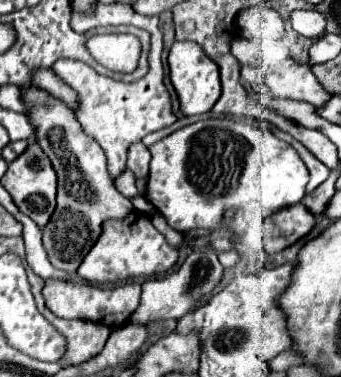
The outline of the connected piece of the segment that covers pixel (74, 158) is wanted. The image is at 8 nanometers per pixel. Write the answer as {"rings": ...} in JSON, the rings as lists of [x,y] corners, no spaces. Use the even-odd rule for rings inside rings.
{"rings":[[[40,88],[22,90],[22,98],[30,106],[28,116],[38,128],[36,140],[48,154],[58,174],[58,204],[50,222],[42,230],[42,242],[50,262],[56,268],[64,272],[76,272],[80,262],[100,236],[102,222],[108,218],[126,216],[132,210],[132,202],[116,190],[114,180],[106,170],[104,150],[92,136],[86,136],[72,110],[68,110],[60,100]]]}

